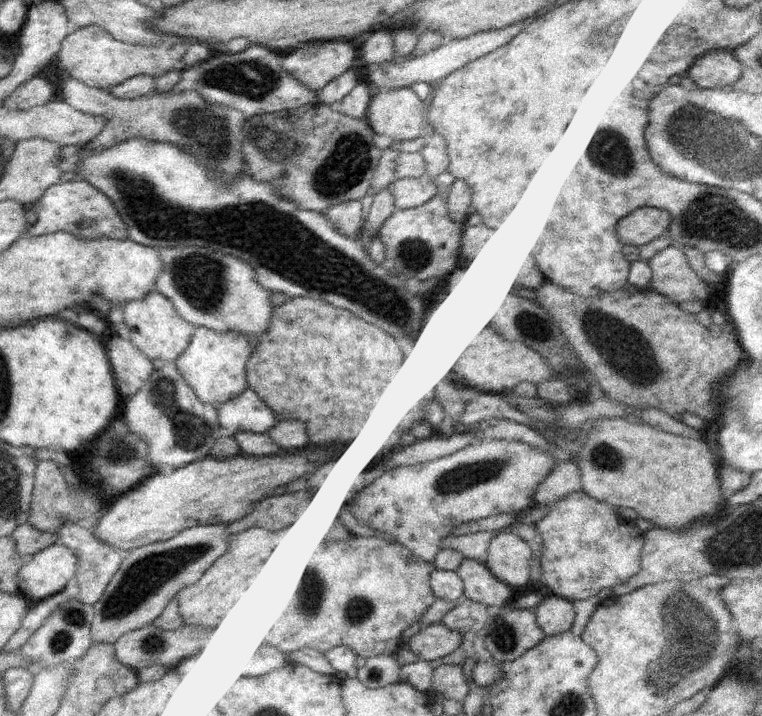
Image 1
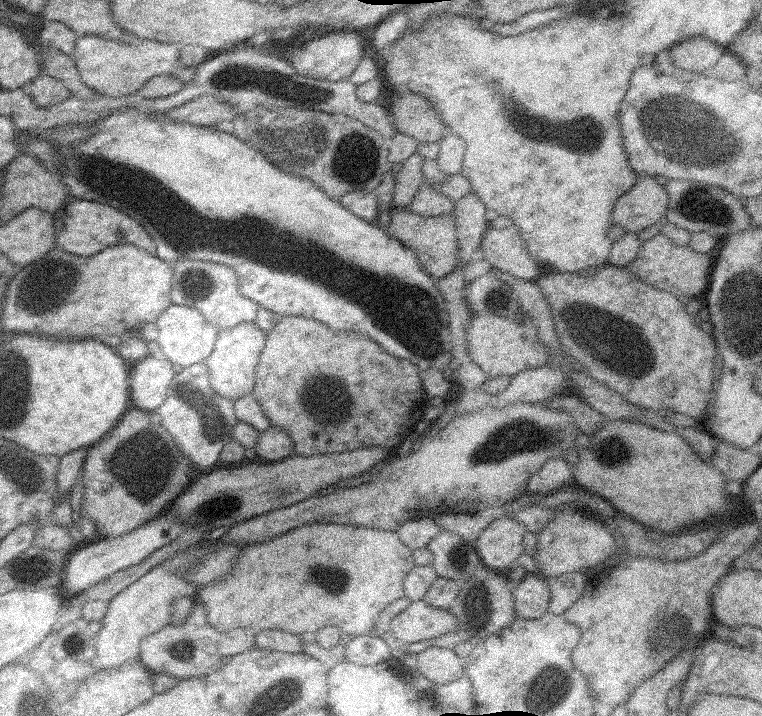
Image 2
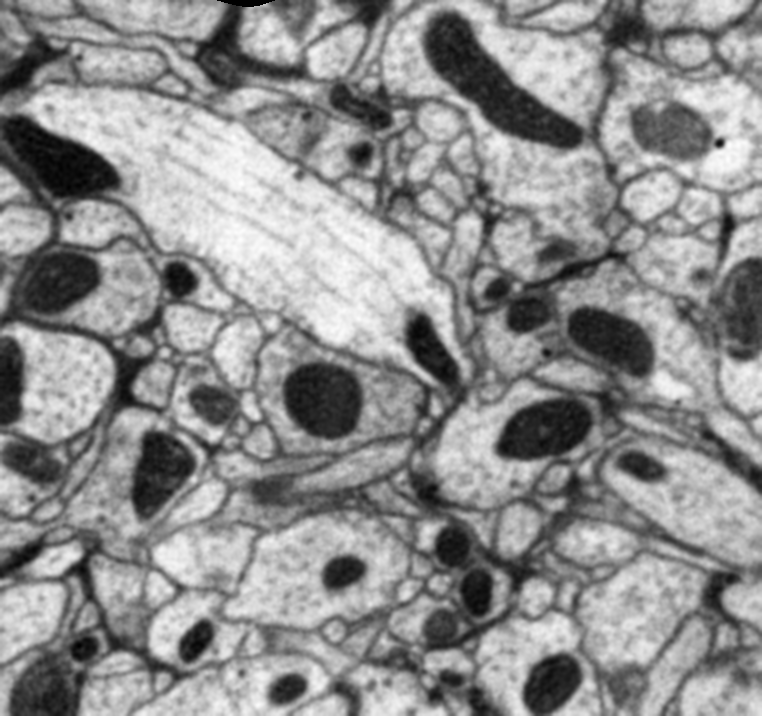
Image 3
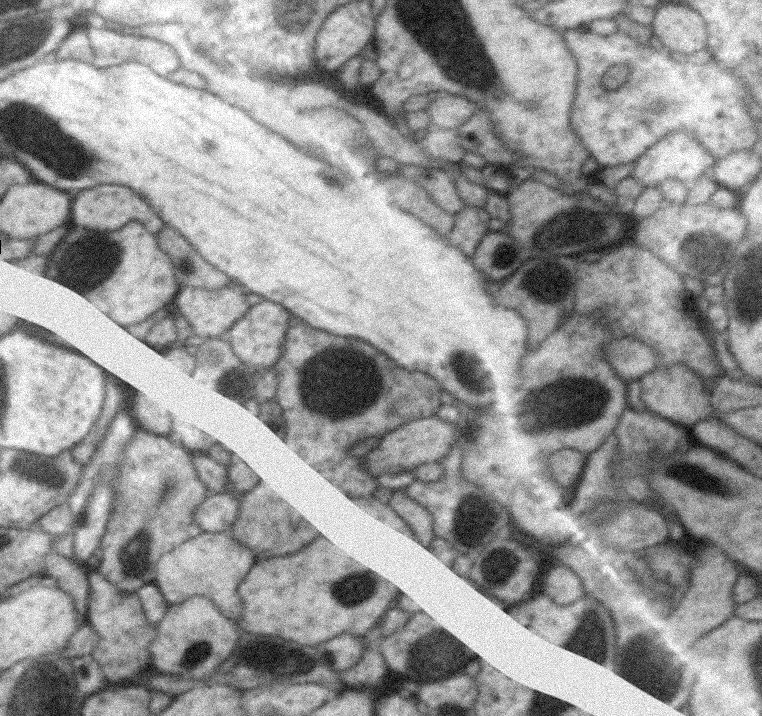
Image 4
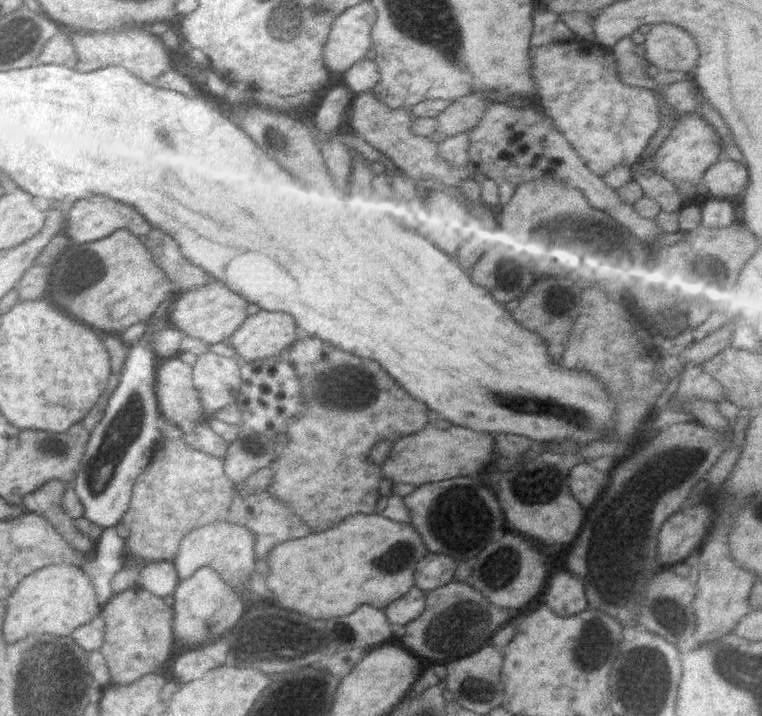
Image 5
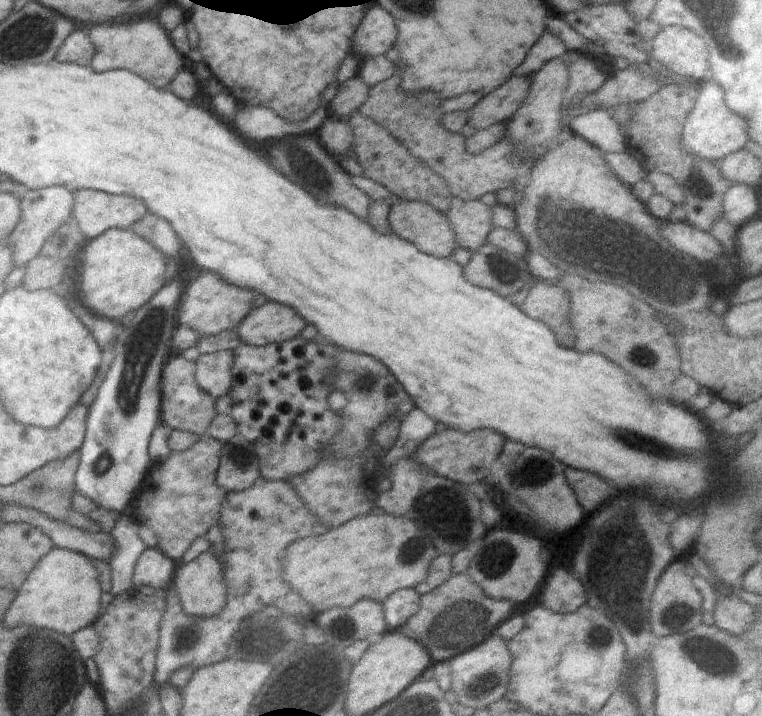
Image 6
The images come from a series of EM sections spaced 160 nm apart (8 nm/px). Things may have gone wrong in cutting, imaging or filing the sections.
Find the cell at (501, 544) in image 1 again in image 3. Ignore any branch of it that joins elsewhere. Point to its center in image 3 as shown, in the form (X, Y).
(521, 525)

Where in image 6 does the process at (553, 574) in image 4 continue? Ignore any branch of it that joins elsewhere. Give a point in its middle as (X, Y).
(564, 594)

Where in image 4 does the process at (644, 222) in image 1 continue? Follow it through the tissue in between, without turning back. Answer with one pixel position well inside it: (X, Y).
(679, 156)

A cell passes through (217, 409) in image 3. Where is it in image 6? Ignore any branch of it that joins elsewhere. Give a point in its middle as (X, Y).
(214, 371)

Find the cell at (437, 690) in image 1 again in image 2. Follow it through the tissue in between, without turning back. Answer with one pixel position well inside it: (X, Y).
(441, 666)

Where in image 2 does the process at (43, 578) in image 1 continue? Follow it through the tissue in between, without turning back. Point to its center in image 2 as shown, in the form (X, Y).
(88, 564)

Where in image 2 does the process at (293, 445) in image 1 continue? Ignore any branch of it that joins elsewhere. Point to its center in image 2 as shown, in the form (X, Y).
(275, 445)

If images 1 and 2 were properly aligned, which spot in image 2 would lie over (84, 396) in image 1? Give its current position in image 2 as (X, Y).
(108, 411)

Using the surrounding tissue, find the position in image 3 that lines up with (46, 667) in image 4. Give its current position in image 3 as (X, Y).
(47, 650)

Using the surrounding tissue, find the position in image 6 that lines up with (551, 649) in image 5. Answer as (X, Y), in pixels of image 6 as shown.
(543, 647)

